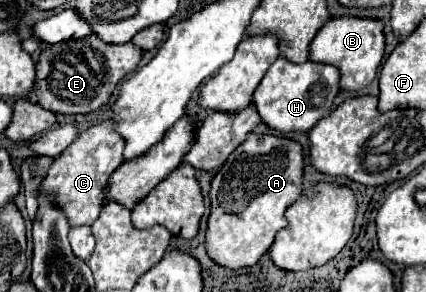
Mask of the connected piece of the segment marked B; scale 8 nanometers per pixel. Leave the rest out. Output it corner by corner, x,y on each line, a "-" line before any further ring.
340,16
330,18
316,34
310,44
310,60
334,64
340,70
340,88
342,90
360,90
368,86
382,62
384,56
384,24
378,18
360,18
360,16

